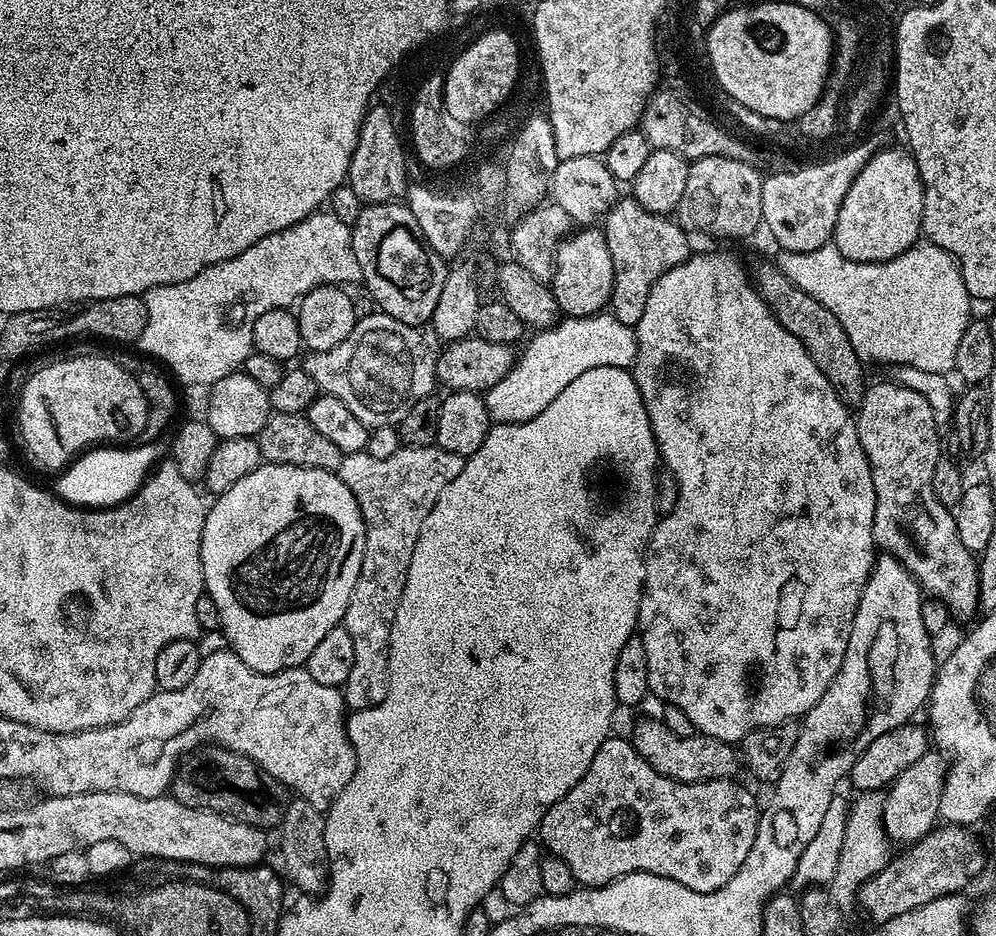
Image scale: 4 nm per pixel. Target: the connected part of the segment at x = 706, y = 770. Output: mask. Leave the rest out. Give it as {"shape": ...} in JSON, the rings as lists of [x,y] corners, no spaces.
{"shape":[[[640,718],[636,729],[630,733],[630,739],[636,753],[654,770],[658,770],[658,774],[683,784],[732,778],[737,775],[735,772],[742,768],[742,756],[736,744],[727,744],[718,738],[699,734],[682,738],[664,725],[663,720]]]}

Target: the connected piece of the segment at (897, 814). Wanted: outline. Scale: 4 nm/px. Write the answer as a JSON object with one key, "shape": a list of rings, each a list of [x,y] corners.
{"shape":[[[929,750],[926,754],[922,754],[922,758],[918,758],[918,762],[914,762],[914,766],[906,766],[906,770],[902,770],[898,774],[898,778],[893,780],[884,797],[884,835],[889,841],[900,843],[900,846],[913,844],[915,840],[920,840],[927,832],[932,831],[938,824],[938,804],[934,799],[939,797],[944,791],[944,779],[948,776],[949,761],[946,759],[945,753],[939,750]]]}

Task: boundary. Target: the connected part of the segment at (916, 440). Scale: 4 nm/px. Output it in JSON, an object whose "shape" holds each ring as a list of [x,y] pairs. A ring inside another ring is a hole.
{"shape":[[[897,382],[889,383],[869,383],[854,416],[858,442],[862,442],[862,450],[870,462],[870,474],[874,478],[876,505],[872,537],[876,539],[876,547],[881,553],[899,560],[919,582],[921,589],[929,597],[937,596],[957,616],[953,616],[957,621],[971,621],[980,608],[978,556],[962,546],[962,538],[958,538],[958,526],[949,505],[938,502],[938,498],[932,493],[934,466],[938,466],[942,458],[941,429],[936,425],[930,402],[922,394]]]}

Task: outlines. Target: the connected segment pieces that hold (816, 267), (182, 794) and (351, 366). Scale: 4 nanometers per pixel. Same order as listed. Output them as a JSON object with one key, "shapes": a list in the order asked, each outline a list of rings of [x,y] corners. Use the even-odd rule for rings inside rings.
{"shapes":[[[[924,238],[913,244],[910,250],[898,254],[898,258],[890,258],[886,262],[854,262],[850,258],[846,258],[842,254],[842,250],[838,250],[835,243],[832,242],[823,244],[818,250],[810,250],[809,252],[781,251],[779,255],[780,257],[775,257],[774,260],[776,267],[782,270],[782,274],[786,274],[786,278],[790,278],[790,282],[794,282],[794,286],[804,288],[806,294],[810,294],[810,298],[814,298],[817,302],[822,302],[822,306],[826,306],[826,310],[830,310],[830,314],[834,314],[834,318],[838,318],[838,322],[842,322],[842,330],[846,330],[846,338],[850,338],[850,346],[854,346],[854,350],[860,360],[867,362],[869,365],[910,366],[917,370],[940,375],[951,373],[955,369],[956,359],[958,358],[958,341],[961,340],[962,330],[966,330],[968,321],[973,319],[974,312],[972,312],[972,307],[974,307],[974,301],[962,282],[960,265],[956,263],[953,256],[946,254],[946,250],[934,246],[927,238]]],[[[220,744],[203,745],[187,753],[179,761],[176,772],[172,776],[170,795],[173,800],[182,802],[186,806],[220,812],[223,816],[232,817],[233,820],[241,820],[243,824],[252,824],[255,828],[265,830],[275,829],[279,825],[290,801],[288,789],[279,784],[269,772],[262,770],[249,756],[238,754]]],[[[372,310],[369,316],[361,315],[357,319],[353,330],[342,342],[338,343],[338,346],[321,352],[309,351],[303,357],[302,367],[308,371],[310,378],[314,378],[314,382],[318,382],[323,395],[338,398],[338,402],[346,402],[350,414],[354,414],[354,418],[367,424],[369,429],[383,424],[396,426],[406,414],[406,410],[410,410],[414,402],[433,395],[435,388],[432,387],[437,387],[438,384],[436,356],[424,345],[420,332],[419,327],[403,324],[390,318],[385,312]]]]}

